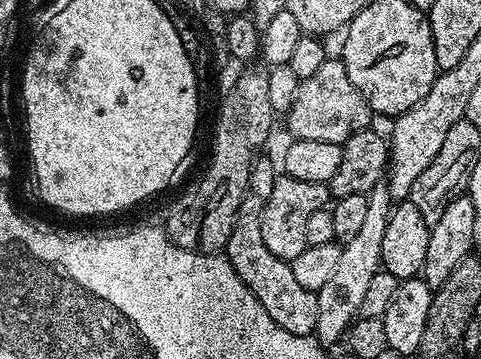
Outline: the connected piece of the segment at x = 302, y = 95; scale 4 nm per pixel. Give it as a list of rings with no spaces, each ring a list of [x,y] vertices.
[[[327,58],[324,66],[312,74],[312,78],[301,81],[295,101],[284,116],[293,139],[336,142],[341,145],[352,138],[352,134],[371,127],[370,119],[370,103],[363,98],[360,90],[356,90],[356,86],[352,86],[352,78],[348,78],[348,70],[338,58]]]

